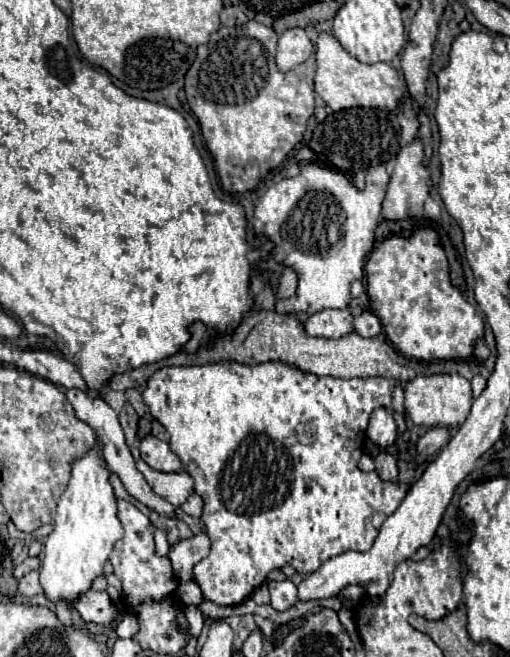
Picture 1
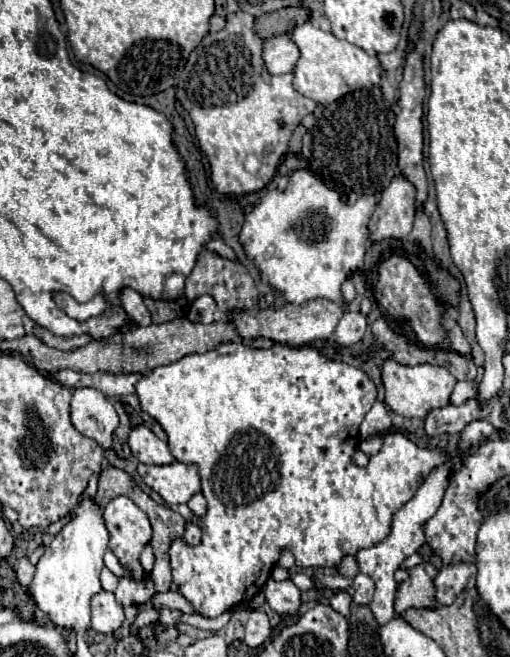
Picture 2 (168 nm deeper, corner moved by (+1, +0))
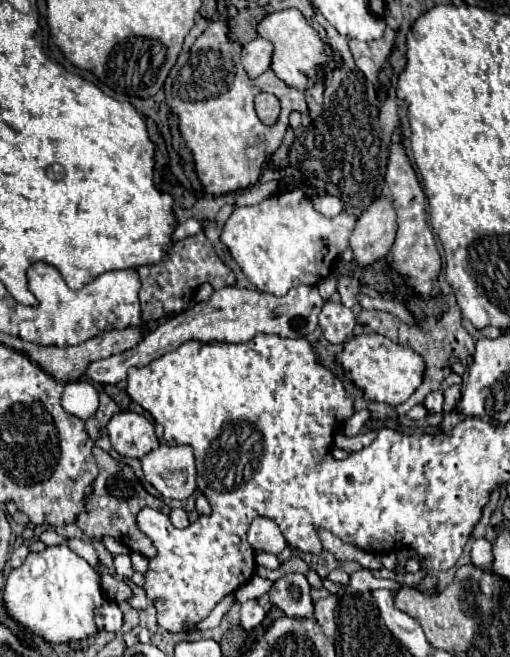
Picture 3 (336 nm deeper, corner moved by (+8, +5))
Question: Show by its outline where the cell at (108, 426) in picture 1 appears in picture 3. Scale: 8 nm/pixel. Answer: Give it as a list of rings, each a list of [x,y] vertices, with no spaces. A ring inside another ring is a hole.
[[[85,380],[69,382],[69,384],[65,384],[61,406],[69,414],[73,414],[81,420],[87,420],[87,418],[95,416],[95,410],[99,406],[99,394],[93,388],[93,384],[85,382]]]

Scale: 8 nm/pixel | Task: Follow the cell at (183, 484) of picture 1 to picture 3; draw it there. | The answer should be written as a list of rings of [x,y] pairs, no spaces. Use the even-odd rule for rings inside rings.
[[[161,444],[141,458],[145,480],[165,498],[187,500],[197,488],[197,472],[191,446]]]

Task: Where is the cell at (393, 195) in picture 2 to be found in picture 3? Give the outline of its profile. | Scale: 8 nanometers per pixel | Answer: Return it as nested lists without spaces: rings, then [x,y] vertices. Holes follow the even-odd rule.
[[[377,198],[357,220],[351,234],[351,250],[355,262],[365,268],[385,258],[393,246],[397,232],[397,216],[389,198]]]

